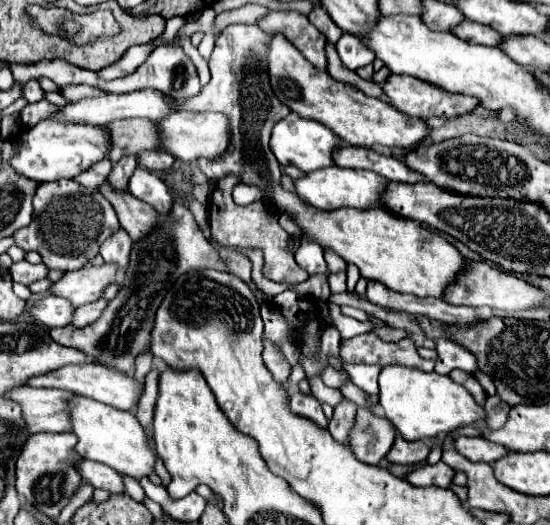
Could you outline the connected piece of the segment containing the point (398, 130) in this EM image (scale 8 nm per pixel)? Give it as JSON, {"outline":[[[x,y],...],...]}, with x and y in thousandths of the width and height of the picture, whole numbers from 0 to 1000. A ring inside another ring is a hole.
{"outline":[[[507,65],[493,69],[485,110],[489,110],[485,133],[493,168],[507,187],[507,194],[540,213],[544,221],[576,229],[587,240],[602,244],[631,274],[642,278],[693,274],[707,282],[722,278],[744,286],[755,282],[776,259],[776,240],[765,225],[744,225],[740,217],[715,206],[707,194],[664,183],[649,168],[620,160],[605,152],[598,141],[580,137],[551,110],[551,103],[529,80],[518,76],[518,69]]]}

